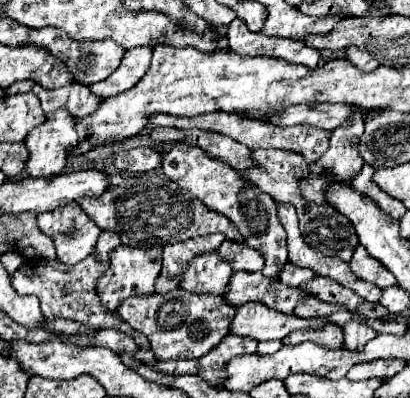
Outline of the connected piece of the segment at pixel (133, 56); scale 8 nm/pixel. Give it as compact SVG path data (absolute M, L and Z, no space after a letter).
M134 47L132 51L126 51L120 67L112 75L108 75L102 83L90 85L90 91L104 99L134 87L146 75L150 67L150 57L152 47Z

